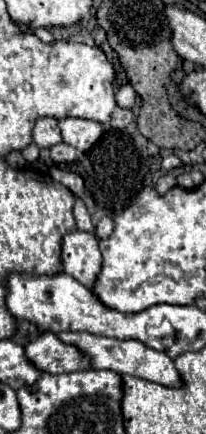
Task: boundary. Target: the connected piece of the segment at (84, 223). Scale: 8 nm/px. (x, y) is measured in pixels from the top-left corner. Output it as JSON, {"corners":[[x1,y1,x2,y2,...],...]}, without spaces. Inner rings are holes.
{"corners":[[77,198,73,208,73,214,78,230,90,232,94,234,96,238,98,238,95,233,95,227,92,224,90,214,88,213,88,210,82,199]]}

